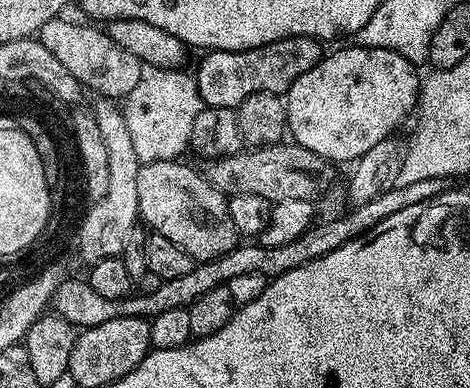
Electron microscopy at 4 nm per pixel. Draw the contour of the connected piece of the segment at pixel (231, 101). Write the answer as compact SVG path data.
M290 36L277 42L271 42L257 50L210 50L203 55L200 67L194 70L196 87L200 101L204 106L239 108L246 96L254 92L270 92L281 96L287 95L288 89L302 76L319 64L326 50L321 39L310 36Z

